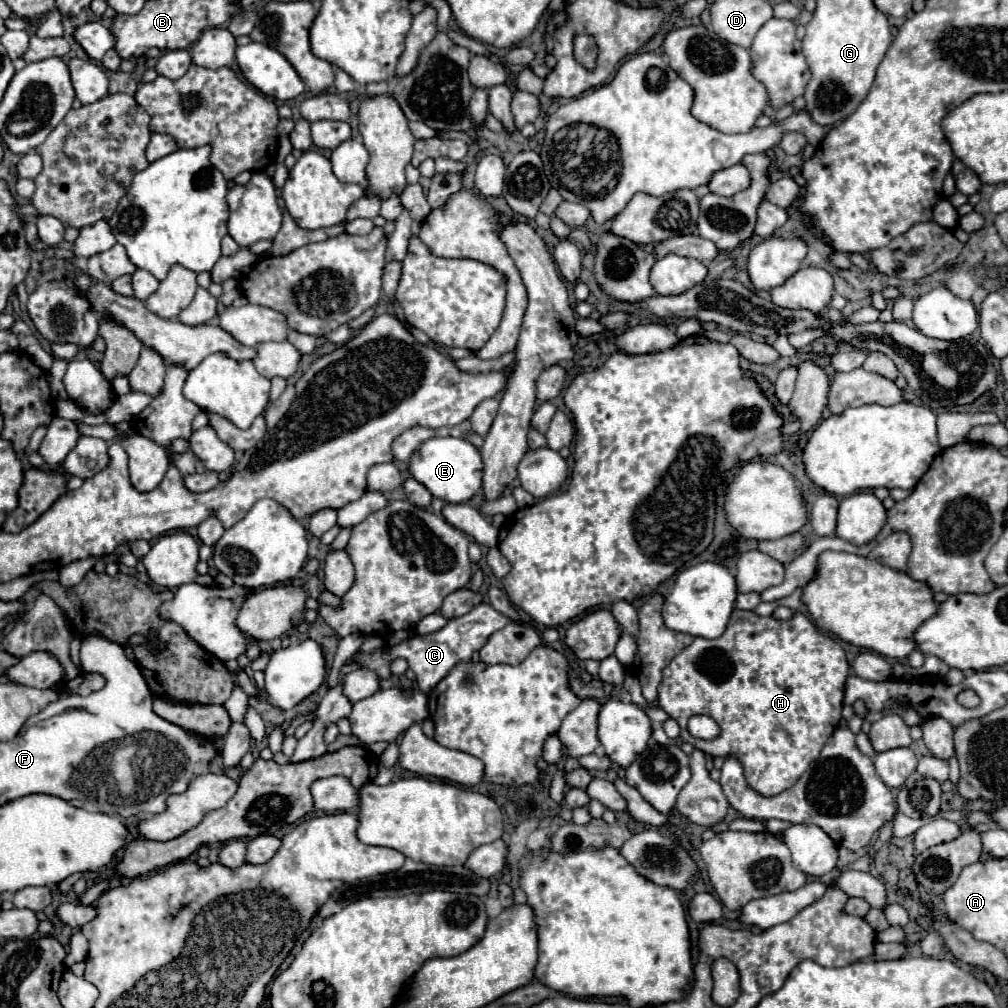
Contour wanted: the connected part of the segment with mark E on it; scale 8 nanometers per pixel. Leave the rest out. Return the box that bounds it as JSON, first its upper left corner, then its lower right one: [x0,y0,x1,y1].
[409,437,483,503]

